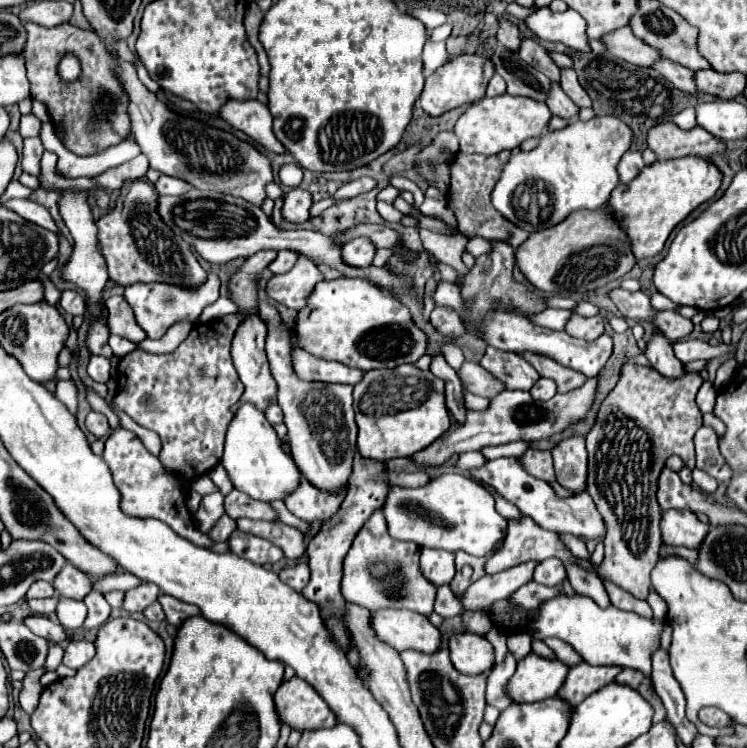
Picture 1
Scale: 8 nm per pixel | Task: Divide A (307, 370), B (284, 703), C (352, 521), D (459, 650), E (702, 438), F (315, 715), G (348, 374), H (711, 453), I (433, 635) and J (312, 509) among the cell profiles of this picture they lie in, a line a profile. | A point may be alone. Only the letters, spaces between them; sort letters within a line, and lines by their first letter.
A G
B F
C
D
E H
I
J

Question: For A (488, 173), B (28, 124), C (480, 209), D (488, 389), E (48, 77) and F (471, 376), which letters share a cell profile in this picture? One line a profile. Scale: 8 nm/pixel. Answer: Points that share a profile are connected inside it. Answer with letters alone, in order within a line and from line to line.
A C
B
D F
E

